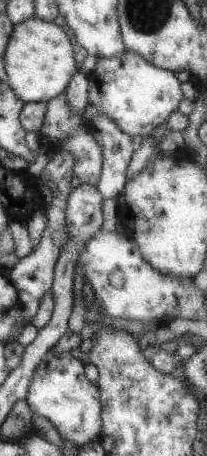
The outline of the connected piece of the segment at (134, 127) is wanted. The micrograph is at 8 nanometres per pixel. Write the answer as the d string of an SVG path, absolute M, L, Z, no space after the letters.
M130 50L121 57L98 59L87 79L87 103L130 137L137 134L147 138L154 128L163 124L169 113L177 112L177 104L182 99L180 82L170 70L156 68Z

